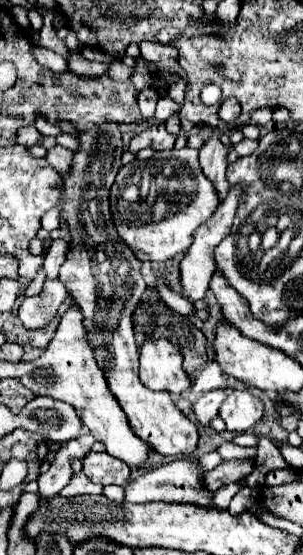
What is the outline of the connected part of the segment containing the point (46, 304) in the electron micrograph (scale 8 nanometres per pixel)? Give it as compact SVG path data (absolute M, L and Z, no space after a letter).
M47 279L43 293L25 297L19 307L19 319L27 329L43 329L57 315L59 305L67 298L67 289L59 279Z

